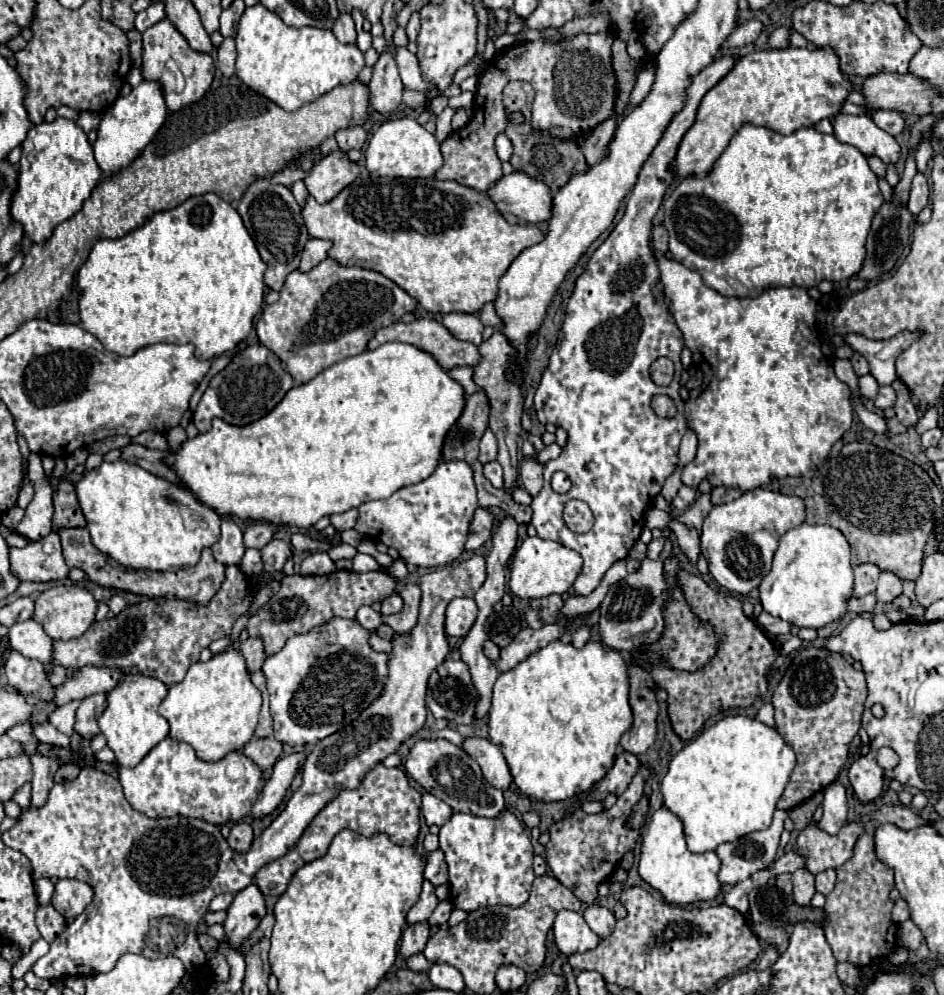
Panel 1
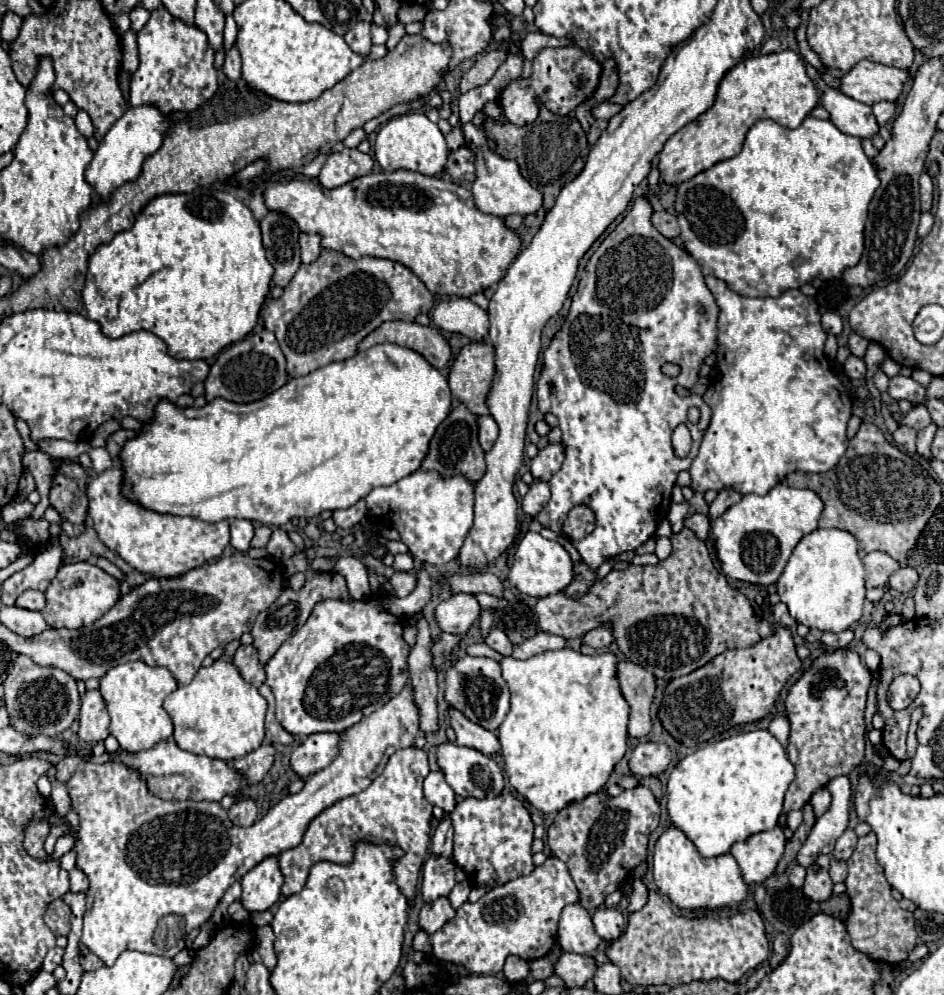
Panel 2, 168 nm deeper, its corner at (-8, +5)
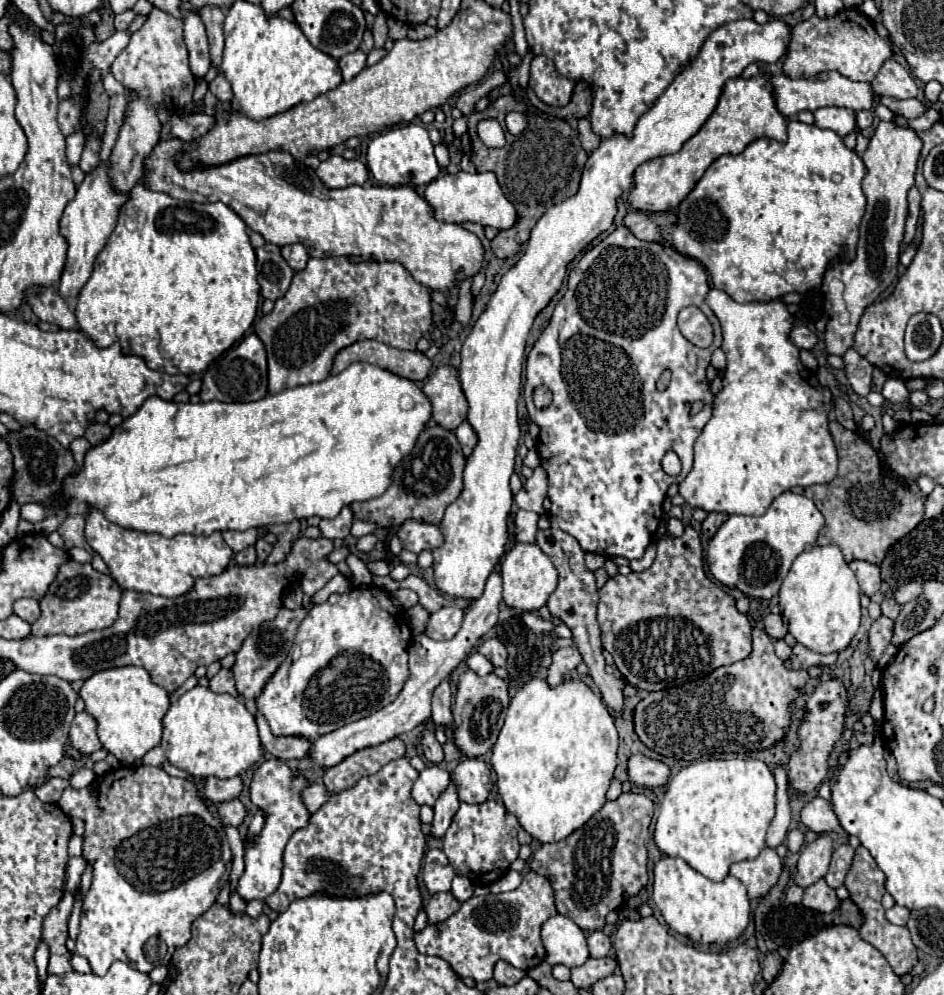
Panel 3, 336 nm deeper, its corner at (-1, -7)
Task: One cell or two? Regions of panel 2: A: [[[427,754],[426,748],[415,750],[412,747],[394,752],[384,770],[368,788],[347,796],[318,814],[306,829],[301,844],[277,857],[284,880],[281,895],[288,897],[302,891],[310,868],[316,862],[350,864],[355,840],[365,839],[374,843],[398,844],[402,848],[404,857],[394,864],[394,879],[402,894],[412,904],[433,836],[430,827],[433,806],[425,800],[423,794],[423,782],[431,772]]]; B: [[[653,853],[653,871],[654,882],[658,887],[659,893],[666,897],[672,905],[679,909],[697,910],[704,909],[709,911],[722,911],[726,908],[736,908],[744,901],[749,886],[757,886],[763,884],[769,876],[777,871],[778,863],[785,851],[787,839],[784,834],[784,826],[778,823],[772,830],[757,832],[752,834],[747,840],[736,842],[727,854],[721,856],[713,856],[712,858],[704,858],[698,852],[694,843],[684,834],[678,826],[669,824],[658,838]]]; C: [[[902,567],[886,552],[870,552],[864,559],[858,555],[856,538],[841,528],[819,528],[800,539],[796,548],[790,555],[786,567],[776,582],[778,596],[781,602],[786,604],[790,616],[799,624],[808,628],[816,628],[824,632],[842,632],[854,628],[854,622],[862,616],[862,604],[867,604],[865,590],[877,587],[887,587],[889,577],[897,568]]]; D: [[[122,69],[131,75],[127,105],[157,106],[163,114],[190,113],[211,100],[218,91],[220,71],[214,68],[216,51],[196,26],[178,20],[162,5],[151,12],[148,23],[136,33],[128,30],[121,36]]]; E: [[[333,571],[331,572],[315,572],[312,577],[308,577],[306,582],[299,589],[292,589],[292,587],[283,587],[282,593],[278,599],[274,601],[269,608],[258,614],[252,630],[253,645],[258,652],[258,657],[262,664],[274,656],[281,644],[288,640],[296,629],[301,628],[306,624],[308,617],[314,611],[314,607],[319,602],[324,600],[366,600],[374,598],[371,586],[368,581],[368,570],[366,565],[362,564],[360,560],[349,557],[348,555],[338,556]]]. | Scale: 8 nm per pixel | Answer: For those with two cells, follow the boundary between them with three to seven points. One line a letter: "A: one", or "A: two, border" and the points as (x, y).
A: one
B: two, border (728, 853), (737, 863), (741, 878), (749, 885)
C: two, border (863, 559), (864, 574), (865, 589)
D: two, border (137, 33), (139, 63), (132, 75)
E: two, border (333, 571), (337, 571), (345, 579), (346, 590), (355, 599)

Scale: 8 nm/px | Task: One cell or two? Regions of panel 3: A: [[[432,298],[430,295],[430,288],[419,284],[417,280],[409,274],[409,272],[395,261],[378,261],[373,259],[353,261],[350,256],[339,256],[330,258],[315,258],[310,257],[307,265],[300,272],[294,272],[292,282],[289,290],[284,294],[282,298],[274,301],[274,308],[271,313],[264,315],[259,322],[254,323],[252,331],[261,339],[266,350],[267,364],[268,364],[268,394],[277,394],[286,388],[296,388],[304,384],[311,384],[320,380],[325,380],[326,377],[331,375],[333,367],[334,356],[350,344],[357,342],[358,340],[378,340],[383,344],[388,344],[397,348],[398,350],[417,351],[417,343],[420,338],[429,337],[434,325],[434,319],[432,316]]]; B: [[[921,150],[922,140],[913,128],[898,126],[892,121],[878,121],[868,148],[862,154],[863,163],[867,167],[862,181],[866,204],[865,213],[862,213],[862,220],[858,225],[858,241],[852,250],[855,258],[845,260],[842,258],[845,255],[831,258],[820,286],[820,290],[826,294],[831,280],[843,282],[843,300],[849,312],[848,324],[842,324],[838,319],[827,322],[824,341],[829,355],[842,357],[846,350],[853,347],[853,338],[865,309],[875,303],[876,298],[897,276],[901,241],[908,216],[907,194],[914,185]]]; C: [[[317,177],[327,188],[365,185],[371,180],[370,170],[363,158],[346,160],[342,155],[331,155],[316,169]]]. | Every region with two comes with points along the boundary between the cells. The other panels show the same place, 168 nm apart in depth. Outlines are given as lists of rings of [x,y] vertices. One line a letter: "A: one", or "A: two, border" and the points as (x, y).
A: one
B: one
C: one

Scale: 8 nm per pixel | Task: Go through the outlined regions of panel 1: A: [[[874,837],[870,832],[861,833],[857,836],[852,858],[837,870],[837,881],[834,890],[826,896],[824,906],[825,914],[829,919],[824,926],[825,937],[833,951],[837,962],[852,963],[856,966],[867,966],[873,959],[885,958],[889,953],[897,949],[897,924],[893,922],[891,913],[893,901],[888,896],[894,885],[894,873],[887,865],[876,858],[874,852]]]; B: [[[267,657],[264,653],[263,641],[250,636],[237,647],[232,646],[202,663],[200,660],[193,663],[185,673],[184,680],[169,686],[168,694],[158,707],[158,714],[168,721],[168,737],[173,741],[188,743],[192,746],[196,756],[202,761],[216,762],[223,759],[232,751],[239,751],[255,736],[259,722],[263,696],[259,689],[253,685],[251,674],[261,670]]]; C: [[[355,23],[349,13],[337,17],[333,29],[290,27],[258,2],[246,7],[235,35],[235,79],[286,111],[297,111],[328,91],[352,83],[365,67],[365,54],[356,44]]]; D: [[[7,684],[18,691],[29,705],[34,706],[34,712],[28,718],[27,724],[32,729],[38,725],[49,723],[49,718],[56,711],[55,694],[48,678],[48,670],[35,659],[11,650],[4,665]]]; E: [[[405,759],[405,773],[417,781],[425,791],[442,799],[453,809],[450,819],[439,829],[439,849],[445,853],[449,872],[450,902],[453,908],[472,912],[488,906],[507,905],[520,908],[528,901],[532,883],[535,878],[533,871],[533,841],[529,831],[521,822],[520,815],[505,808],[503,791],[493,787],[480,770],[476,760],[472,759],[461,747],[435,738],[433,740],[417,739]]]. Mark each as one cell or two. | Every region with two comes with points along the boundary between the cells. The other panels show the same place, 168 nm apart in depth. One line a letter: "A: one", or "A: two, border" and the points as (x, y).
A: one
B: two, border (237, 646), (245, 662), (246, 670), (250, 674)
C: two, border (332, 30), (333, 34), (341, 42), (354, 44)
D: one
E: two, border (504, 807), (497, 815), (491, 817), (479, 816), (469, 812), (453, 812)

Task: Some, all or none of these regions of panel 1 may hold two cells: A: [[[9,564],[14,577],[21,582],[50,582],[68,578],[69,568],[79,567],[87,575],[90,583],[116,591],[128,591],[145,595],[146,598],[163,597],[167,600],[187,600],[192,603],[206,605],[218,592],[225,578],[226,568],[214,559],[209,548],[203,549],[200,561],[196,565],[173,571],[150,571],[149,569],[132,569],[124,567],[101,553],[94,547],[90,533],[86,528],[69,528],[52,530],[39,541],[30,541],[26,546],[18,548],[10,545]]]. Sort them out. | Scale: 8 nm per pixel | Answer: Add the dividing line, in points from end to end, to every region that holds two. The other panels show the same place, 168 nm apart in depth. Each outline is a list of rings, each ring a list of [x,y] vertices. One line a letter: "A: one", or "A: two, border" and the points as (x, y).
A: two, border (58, 530), (63, 559), (69, 567)

